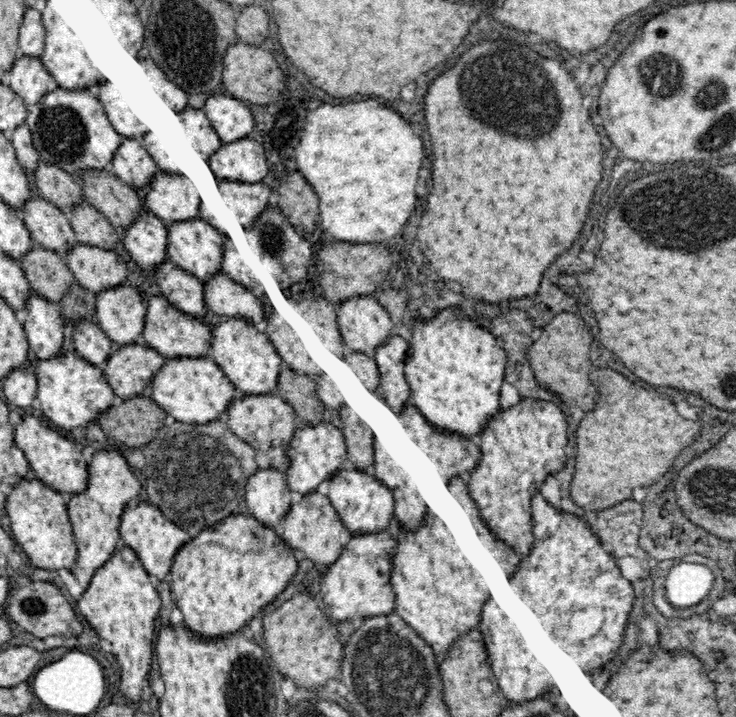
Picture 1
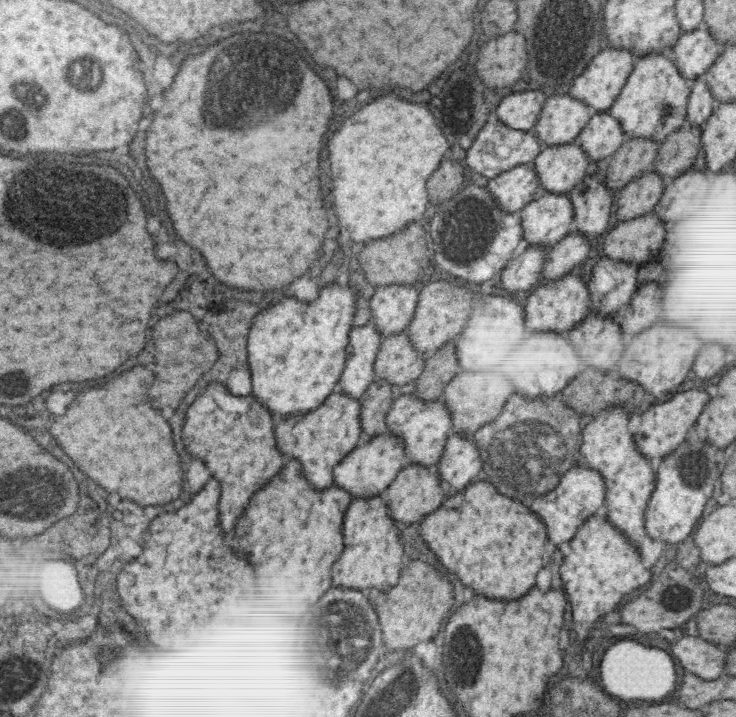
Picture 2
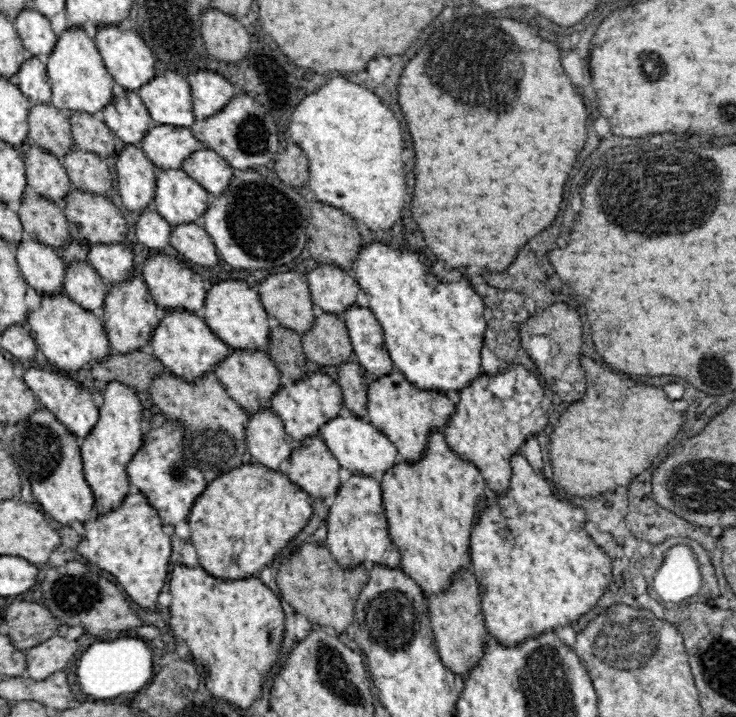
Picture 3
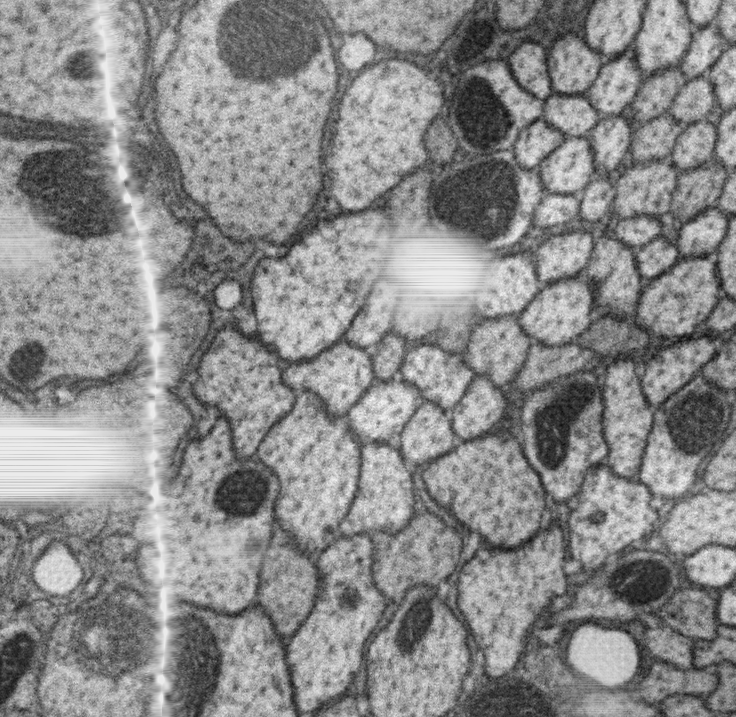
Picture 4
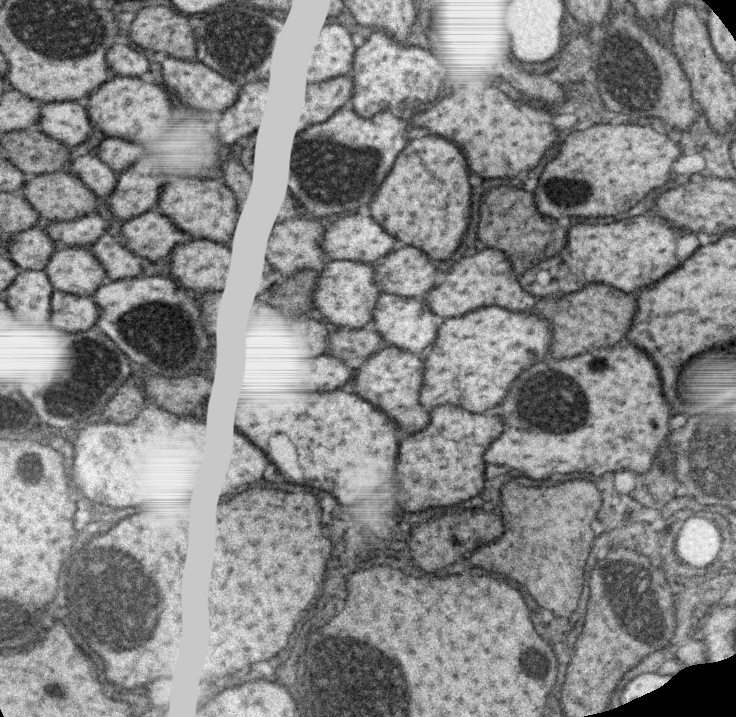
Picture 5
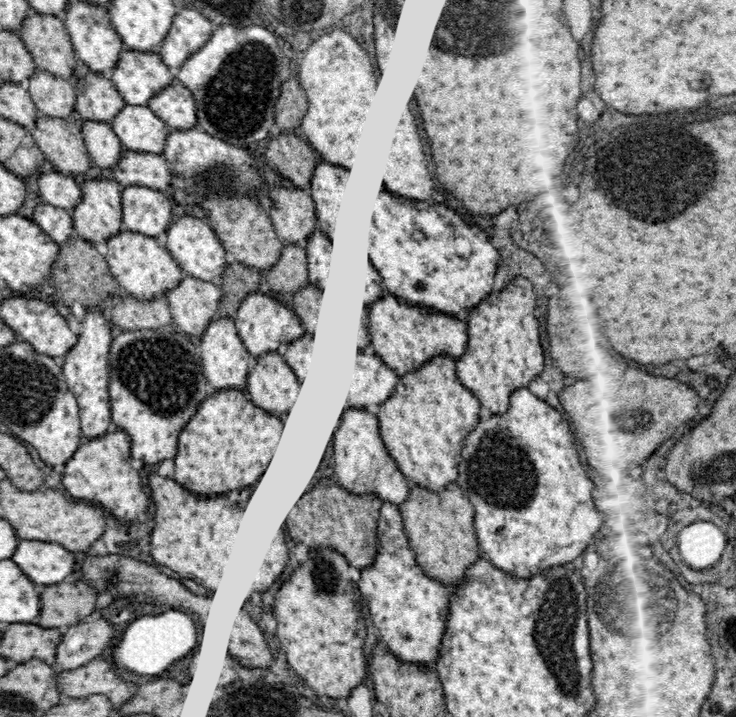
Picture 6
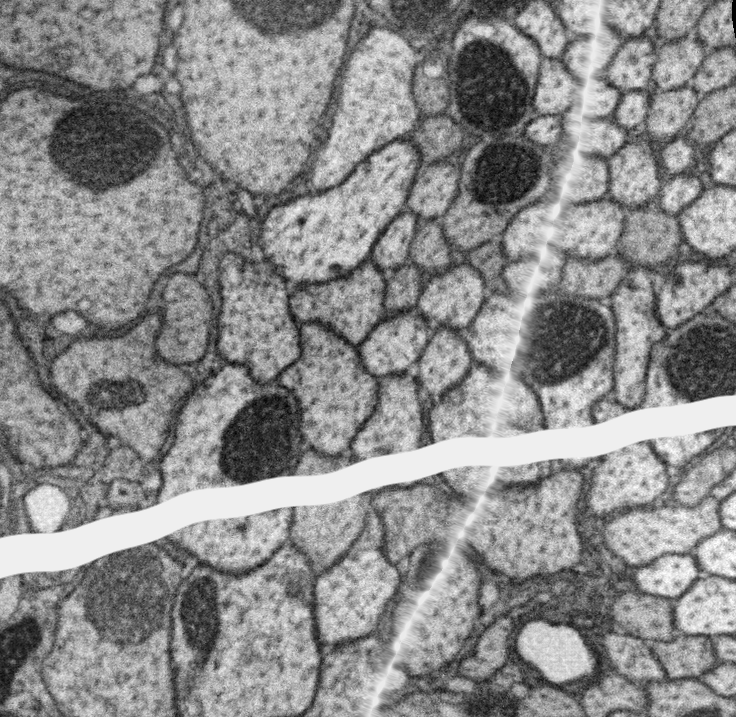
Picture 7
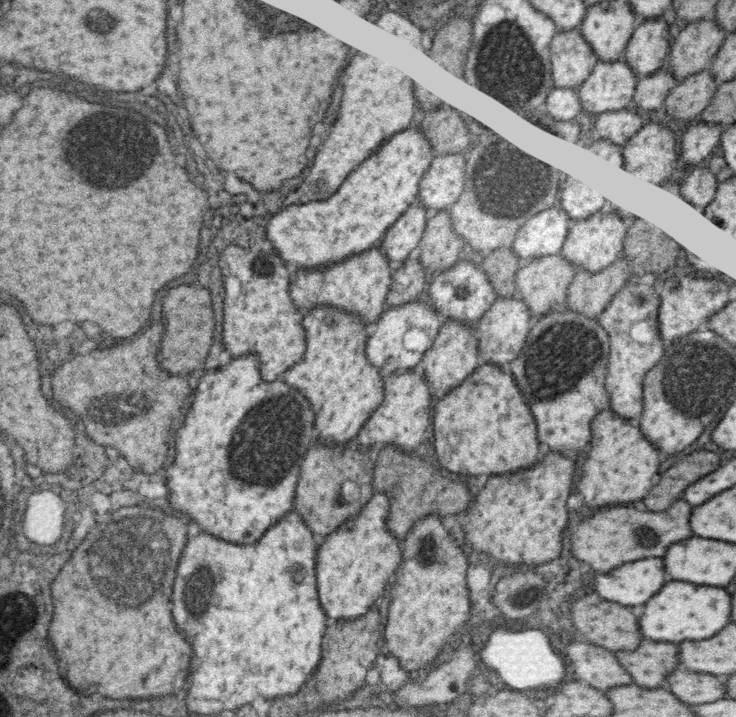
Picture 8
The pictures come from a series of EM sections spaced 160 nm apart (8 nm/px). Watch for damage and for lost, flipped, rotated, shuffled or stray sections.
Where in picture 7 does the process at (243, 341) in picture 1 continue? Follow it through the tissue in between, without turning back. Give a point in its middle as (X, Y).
(532, 232)

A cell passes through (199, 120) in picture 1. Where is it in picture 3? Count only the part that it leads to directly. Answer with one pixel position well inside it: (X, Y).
(167, 98)

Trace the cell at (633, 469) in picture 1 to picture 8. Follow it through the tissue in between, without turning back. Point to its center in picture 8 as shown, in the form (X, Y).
(127, 404)

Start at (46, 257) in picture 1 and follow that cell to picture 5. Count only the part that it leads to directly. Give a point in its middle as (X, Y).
(35, 152)

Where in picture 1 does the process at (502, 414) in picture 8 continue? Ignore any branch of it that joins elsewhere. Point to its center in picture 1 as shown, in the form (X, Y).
(221, 579)

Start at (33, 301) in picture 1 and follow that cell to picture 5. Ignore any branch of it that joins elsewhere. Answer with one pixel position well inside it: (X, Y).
(67, 120)

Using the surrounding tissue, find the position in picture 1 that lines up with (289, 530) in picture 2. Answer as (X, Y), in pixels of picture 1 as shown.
(438, 536)

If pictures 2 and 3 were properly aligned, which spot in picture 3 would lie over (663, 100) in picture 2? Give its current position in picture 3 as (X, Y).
(72, 100)

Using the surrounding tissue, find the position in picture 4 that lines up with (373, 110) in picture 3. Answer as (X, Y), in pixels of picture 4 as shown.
(361, 102)

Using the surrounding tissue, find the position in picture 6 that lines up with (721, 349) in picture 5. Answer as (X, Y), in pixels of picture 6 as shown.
(546, 666)

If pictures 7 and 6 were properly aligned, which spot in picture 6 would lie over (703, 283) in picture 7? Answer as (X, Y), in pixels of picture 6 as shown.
(21, 295)

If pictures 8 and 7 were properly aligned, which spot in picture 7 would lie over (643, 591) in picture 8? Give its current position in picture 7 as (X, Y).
(659, 583)

